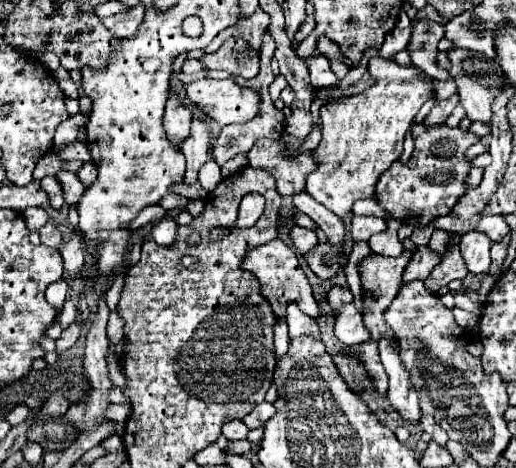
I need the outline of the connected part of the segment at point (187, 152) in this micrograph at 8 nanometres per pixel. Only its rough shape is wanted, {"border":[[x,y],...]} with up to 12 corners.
{"border":[[204,118],[192,120],[192,134],[182,144],[186,184],[198,180],[208,154],[210,130]]}

